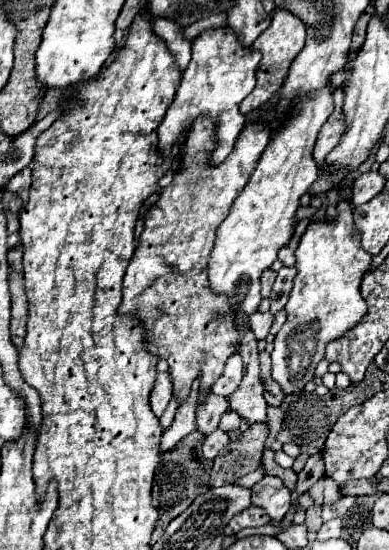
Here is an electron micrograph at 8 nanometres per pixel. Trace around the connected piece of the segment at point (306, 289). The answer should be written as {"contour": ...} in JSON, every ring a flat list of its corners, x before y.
{"contour":[[341,200,337,210,339,216,335,222,311,222,295,252,297,276,285,306,287,322,275,336,275,350,271,352,271,378,281,386,285,396,303,392,317,364,325,358,325,346,355,328,367,312,359,286,363,274,371,270,373,256,363,252,359,238,353,236,351,204]]}

